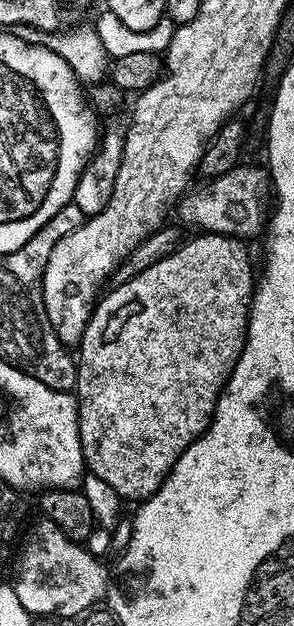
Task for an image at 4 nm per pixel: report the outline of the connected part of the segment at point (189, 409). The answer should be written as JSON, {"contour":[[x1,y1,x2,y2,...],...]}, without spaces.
{"contour":[[200,232,195,236,158,264,150,264,146,272,138,272,134,280,112,286,109,294,97,301,78,347,74,394,80,411,84,464,124,500,143,500,153,494,178,456,203,434,248,335,254,274,252,278,247,245,231,234]]}

